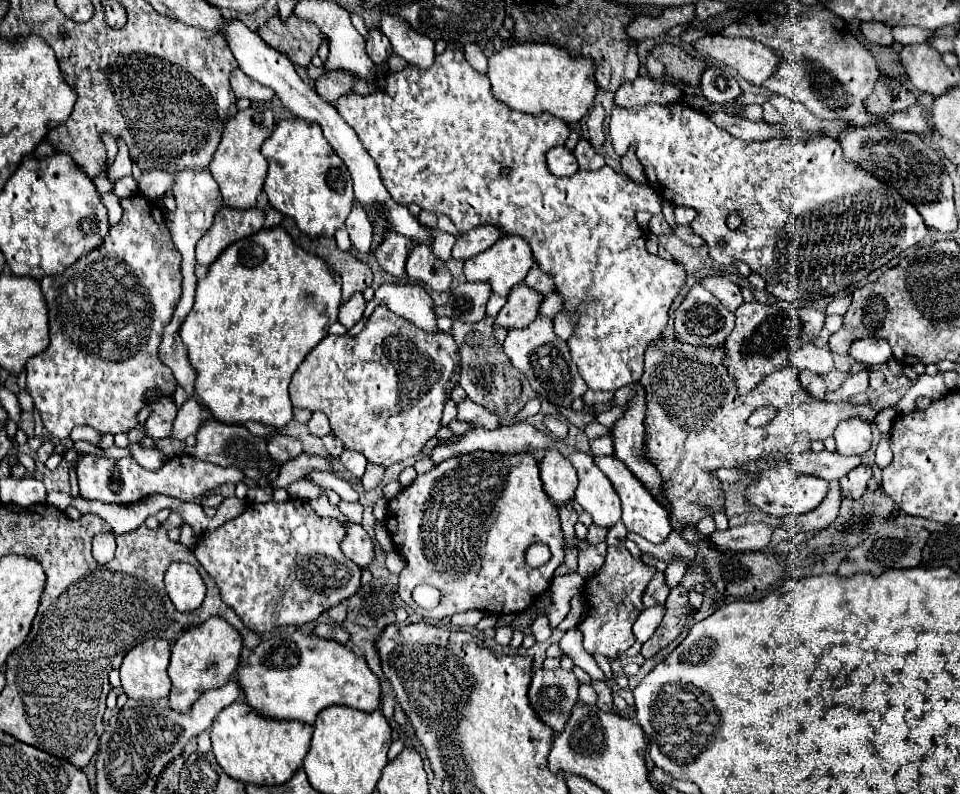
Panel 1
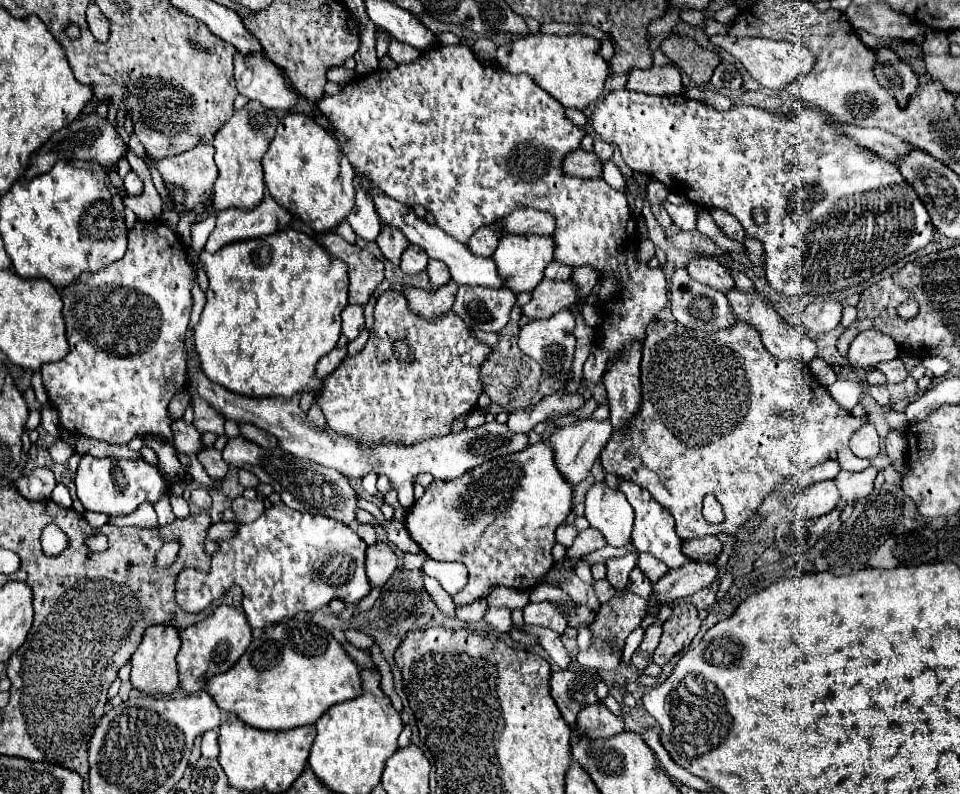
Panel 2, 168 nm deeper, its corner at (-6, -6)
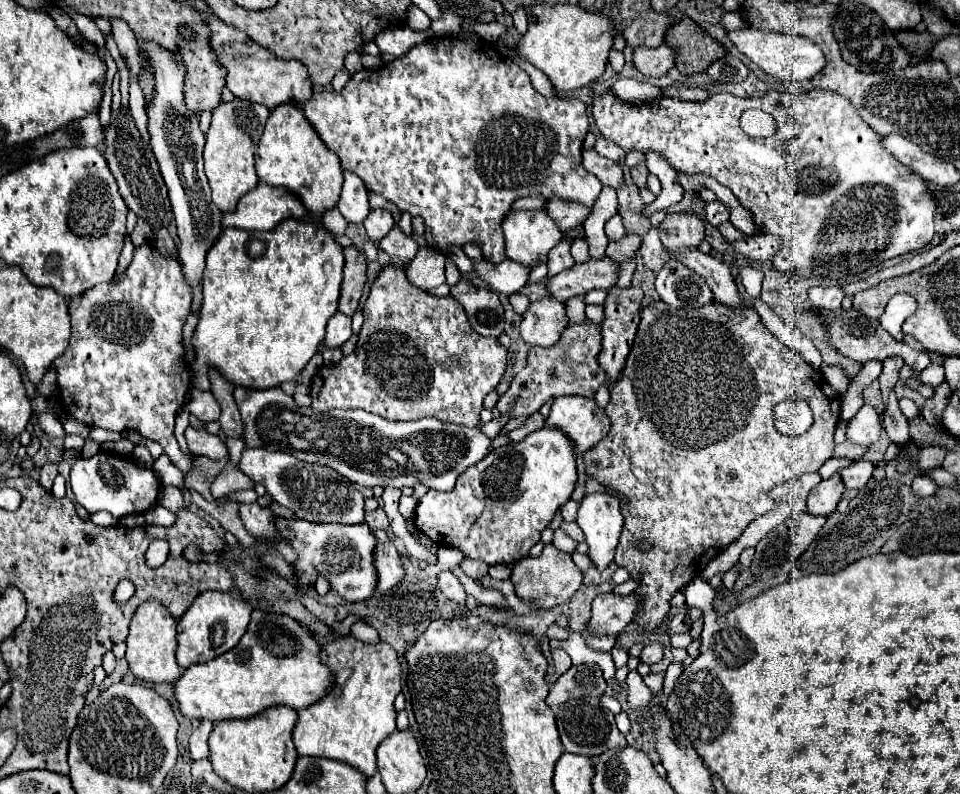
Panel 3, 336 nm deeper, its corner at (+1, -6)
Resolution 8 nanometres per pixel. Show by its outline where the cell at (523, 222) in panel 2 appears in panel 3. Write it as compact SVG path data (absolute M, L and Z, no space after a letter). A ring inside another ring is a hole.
M558 198L548 200L546 206L544 206L544 212L556 222L558 230L564 232L564 234L568 230L580 226L590 214L590 210L584 210L584 206L578 206L576 202L564 202L564 200L558 200Z

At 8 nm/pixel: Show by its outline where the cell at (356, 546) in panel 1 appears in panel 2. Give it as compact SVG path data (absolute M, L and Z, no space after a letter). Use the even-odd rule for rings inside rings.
M377 542L367 548L367 576L373 586L383 588L399 566L399 558L385 542Z

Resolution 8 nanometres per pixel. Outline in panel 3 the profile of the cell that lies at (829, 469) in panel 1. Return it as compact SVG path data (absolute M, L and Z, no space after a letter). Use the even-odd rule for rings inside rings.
M806 472L800 478L796 478L794 482L788 482L788 486L792 488L790 492L790 512L792 514L802 514L806 512L806 496L808 492L820 482L820 474L818 472Z

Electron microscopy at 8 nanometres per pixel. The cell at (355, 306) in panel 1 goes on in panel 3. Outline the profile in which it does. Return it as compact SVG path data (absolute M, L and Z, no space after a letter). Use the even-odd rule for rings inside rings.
M336 312L336 314L328 320L324 344L326 344L328 348L342 346L350 336L352 336L352 318L350 318L350 316L344 316L342 312Z

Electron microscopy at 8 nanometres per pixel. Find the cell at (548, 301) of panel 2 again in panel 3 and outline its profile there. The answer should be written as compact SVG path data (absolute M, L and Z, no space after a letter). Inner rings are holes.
M610 258L574 264L572 268L548 278L546 290L558 302L566 302L572 296L582 296L594 288L608 290L616 284L616 268L618 264Z

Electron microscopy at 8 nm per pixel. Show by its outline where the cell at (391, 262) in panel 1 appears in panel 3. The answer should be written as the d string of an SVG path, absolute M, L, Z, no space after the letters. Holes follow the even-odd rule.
M370 212L368 218L364 220L364 228L366 228L366 234L372 242L380 242L388 230L394 228L394 218L390 216L390 212Z

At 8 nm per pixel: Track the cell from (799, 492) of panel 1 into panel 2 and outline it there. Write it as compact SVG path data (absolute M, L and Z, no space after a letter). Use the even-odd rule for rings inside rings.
M817 482L809 490L801 494L787 494L787 504L801 516L801 518L817 518L833 508L839 506L841 494L835 482Z

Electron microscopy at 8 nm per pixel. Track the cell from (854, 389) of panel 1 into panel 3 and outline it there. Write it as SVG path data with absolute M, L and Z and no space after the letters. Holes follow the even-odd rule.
M902 398L902 400L900 400L900 410L902 410L902 414L904 414L908 420L920 416L920 406L918 406L916 402L908 400L908 398Z

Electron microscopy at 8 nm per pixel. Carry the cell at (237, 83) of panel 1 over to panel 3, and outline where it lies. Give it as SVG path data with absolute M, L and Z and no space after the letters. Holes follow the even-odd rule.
M206 18L206 22L210 24L212 30L212 48L216 50L220 64L224 64L228 70L226 88L230 88L230 92L236 98L264 104L268 110L274 110L276 106L292 100L296 104L304 104L310 98L312 84L308 82L304 64L296 60L288 62L276 60L276 56L270 50L258 46L256 42L250 42L246 34L240 34L240 30L232 30L232 26L220 22L218 18Z

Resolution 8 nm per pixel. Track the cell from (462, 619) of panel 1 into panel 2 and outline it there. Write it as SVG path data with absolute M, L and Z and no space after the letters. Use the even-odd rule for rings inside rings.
M481 598L479 602L471 602L471 604L467 604L467 606L457 608L457 610L455 610L455 616L457 616L459 620L463 620L463 622L477 622L477 620L483 618L485 608L487 608L487 602L485 602L485 598Z

